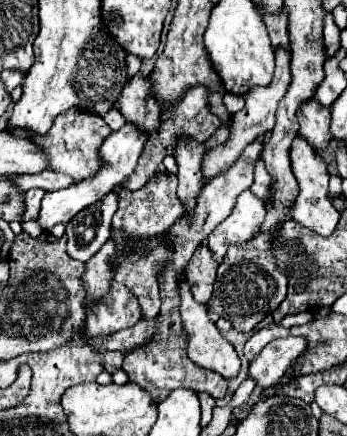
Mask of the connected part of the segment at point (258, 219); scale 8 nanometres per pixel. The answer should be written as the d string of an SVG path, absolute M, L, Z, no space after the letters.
M249 189L237 197L237 205L231 215L215 227L215 231L207 237L207 245L213 251L215 259L221 261L229 249L229 245L249 241L261 227L265 219L265 203L253 195Z

